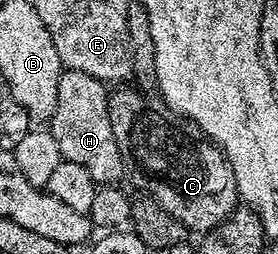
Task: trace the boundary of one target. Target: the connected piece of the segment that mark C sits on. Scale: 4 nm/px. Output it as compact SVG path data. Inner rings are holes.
M130 84L123 90L111 89L108 97L112 136L118 141L128 178L130 174L145 197L156 200L168 216L176 216L187 231L195 230L198 236L209 234L238 209L238 181L219 146L205 136L189 134L161 97L147 96Z

